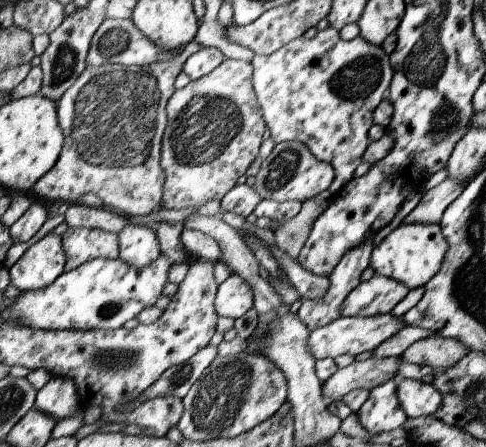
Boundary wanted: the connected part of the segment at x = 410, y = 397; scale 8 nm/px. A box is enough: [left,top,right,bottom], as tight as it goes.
[397,379,441,419]

